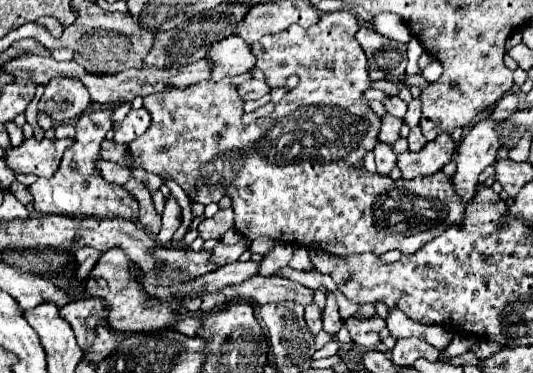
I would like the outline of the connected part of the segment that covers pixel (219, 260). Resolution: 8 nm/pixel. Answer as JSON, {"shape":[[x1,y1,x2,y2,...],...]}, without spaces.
{"shape":[[242,238,240,242,235,245,224,245,218,242,214,248,212,248,212,260,218,264,218,266,224,266,239,260,242,253,247,250,251,245,251,241,247,238]]}

